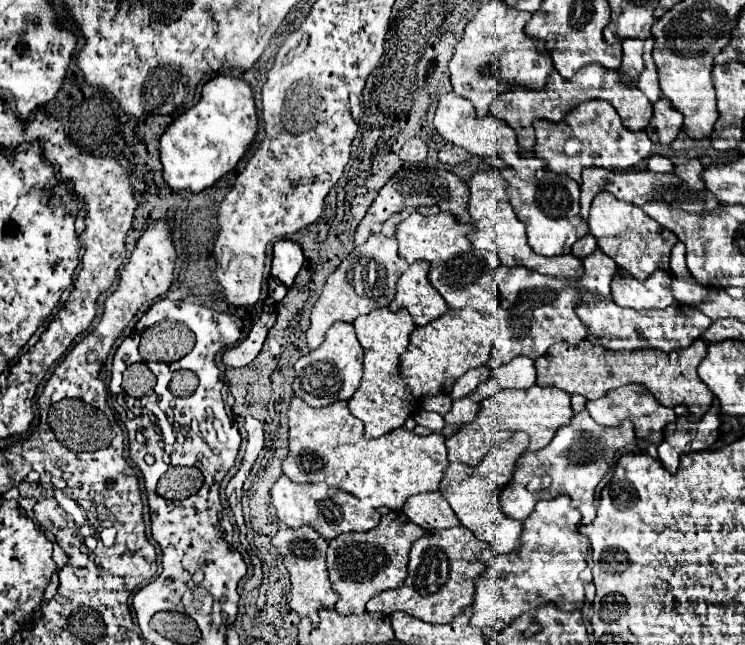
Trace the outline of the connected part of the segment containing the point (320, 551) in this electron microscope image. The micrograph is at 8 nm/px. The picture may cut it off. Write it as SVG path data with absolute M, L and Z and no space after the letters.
M302 525L298 529L280 527L272 537L272 545L278 549L286 569L290 571L290 581L292 581L290 607L300 617L310 617L310 619L316 619L320 607L334 607L338 595L334 593L326 571L326 541L312 527Z

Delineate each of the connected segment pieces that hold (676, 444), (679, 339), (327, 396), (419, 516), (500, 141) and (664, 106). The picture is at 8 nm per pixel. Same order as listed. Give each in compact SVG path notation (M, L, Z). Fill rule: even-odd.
M714 399L708 413L702 415L700 421L690 421L688 411L678 411L676 425L666 425L664 439L658 445L658 459L664 467L672 467L678 463L682 453L704 451L716 443L720 437L720 409Z
M592 293L582 297L582 305L578 305L576 313L580 313L580 319L588 325L586 339L602 345L604 349L660 349L670 353L682 347L690 347L712 325L708 317L696 313L696 309L690 305L674 303L662 311L636 311L618 307L612 297L596 297Z
M334 323L326 337L324 343L320 345L320 349L310 351L308 355L300 357L294 363L296 369L296 379L294 379L294 393L310 407L326 407L334 401L348 401L354 391L360 385L362 379L362 347L360 341L354 333L354 325L352 323Z
M439 491L421 493L410 497L402 509L408 519L422 529L452 529L460 525L456 515L452 513L448 502L440 495Z
M446 93L440 97L438 109L434 115L434 127L448 143L454 143L466 149L468 153L474 153L480 157L500 157L502 161L512 161L520 155L516 133L506 121L500 121L494 115L486 115L482 119L476 117L472 103L456 93Z
M660 97L654 103L654 117L646 133L654 143L670 145L682 131L682 125L684 125L684 115L678 109L674 109L666 97Z

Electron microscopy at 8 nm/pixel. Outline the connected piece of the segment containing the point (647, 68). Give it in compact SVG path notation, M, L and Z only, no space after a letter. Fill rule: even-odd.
M648 37L644 41L644 71L640 73L638 77L638 89L642 89L646 93L646 97L654 103L662 91L660 91L660 83L658 83L658 69L654 65L654 59L652 59L652 49L654 49L654 43L656 39L654 37Z

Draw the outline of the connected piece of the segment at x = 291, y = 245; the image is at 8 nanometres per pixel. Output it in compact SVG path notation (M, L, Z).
M280 239L274 243L272 277L278 277L284 283L284 287L292 287L294 277L298 275L302 263L304 263L304 255L296 241Z

